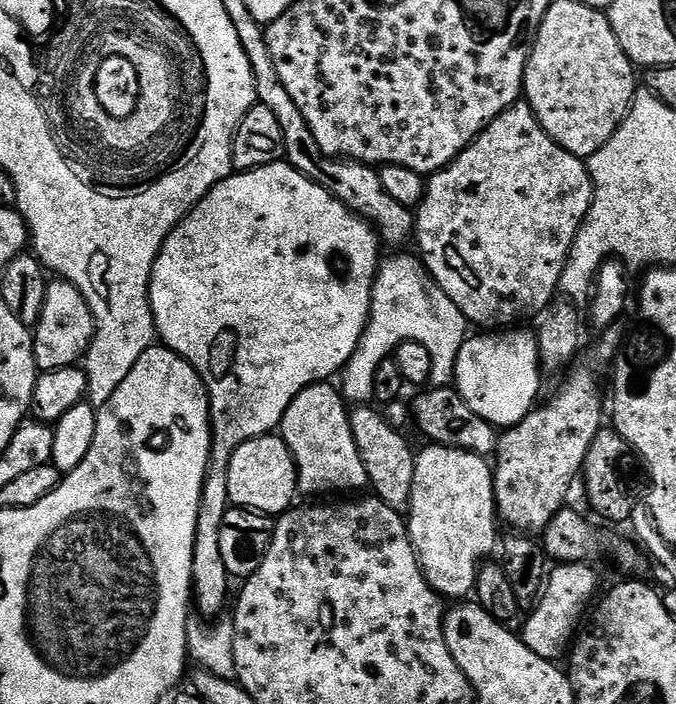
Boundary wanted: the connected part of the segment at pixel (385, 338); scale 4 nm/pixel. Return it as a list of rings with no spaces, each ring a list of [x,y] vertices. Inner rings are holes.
[[[392,254],[389,260],[388,257],[381,259],[364,333],[339,377],[339,391],[352,406],[364,406],[372,400],[374,370],[378,370],[382,361],[389,359],[402,342],[422,342],[432,355],[432,380],[440,386],[451,385],[459,350],[470,332],[470,321],[447,294],[439,290],[433,291],[433,296],[428,293],[424,285],[426,269],[423,263],[415,255],[396,255],[400,254]]]

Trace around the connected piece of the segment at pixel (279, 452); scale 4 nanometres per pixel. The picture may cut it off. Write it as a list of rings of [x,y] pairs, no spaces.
[[[279,434],[259,436],[253,440],[242,442],[238,450],[228,463],[228,481],[230,482],[230,498],[237,508],[248,508],[252,512],[264,512],[273,518],[293,507],[295,496],[298,496],[298,481],[296,479],[296,463],[292,457],[292,451],[286,446],[284,437]]]

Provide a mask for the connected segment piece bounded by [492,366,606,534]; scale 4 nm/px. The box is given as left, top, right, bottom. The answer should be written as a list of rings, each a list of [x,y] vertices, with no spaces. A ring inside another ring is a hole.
[[[573,367],[563,377],[560,392],[549,398],[548,404],[541,403],[526,414],[516,425],[509,427],[499,437],[494,453],[494,490],[496,511],[499,519],[509,524],[509,529],[520,534],[540,534],[544,527],[565,507],[572,483],[577,483],[584,467],[584,459],[606,420],[606,404],[600,401],[600,380],[592,368]]]

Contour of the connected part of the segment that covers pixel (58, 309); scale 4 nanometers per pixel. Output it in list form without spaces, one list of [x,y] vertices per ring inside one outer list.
[[[53,279],[42,302],[40,320],[34,325],[32,345],[37,369],[40,372],[49,372],[79,365],[87,356],[95,333],[96,323],[90,314],[90,306],[78,286],[71,280]]]

